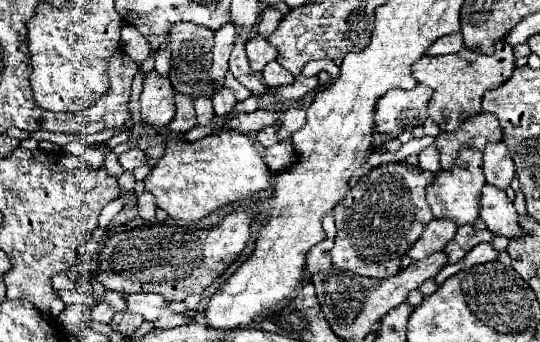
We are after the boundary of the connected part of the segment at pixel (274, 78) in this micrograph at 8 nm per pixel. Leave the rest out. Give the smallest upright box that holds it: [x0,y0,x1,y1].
[263,60,293,88]

